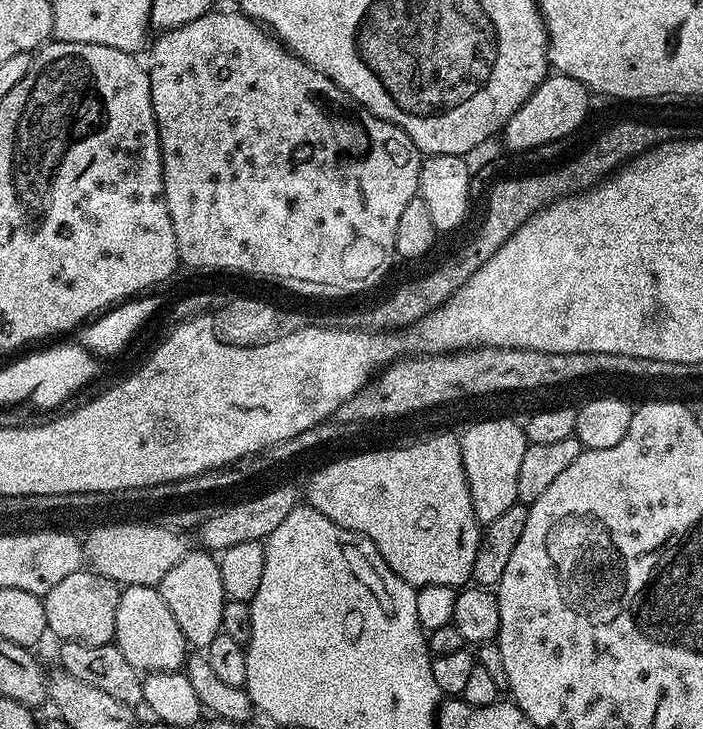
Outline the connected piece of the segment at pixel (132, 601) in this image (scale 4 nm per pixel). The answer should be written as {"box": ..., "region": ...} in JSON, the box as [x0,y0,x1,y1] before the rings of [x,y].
{"box":[114,584,190,674],"region":[[[130,584],[121,591],[114,642],[118,650],[126,654],[126,662],[130,662],[130,666],[134,666],[144,674],[179,672],[190,655],[188,639],[184,637],[182,630],[178,630],[178,622],[174,622],[170,606],[162,602],[160,593],[155,587]]]}

